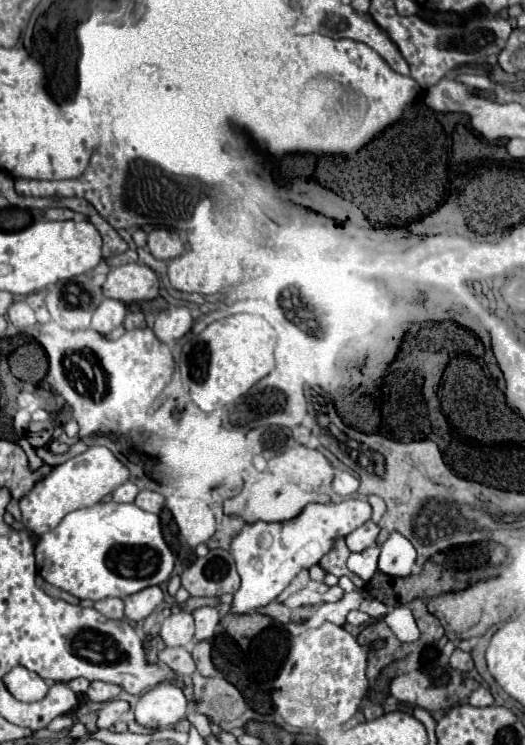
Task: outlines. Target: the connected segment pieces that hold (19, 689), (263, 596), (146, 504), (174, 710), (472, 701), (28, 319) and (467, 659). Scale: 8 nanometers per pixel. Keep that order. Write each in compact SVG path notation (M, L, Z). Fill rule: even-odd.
M25 667L9 671L1 681L19 701L41 701L49 691L49 685L45 683L45 679Z
M361 499L341 503L309 503L297 517L281 523L245 523L231 539L231 555L241 575L241 589L233 595L233 613L253 613L271 603L301 569L311 569L325 553L333 549L335 539L347 537L359 525L371 519L371 505Z
M139 491L137 497L135 497L135 505L141 507L143 511L149 511L149 513L159 513L161 507L163 507L163 495L155 493L155 491Z
M157 685L139 697L135 721L151 729L167 729L187 715L187 697L175 685Z
M479 687L479 689L473 691L471 697L469 697L469 705L473 705L473 707L489 707L489 705L493 705L493 703L495 703L495 699L493 699L493 695L489 693L489 689L485 689L485 687Z
M19 299L9 307L7 319L17 327L29 327L29 325L35 325L35 311L25 301Z
M455 649L453 655L451 655L451 667L457 669L457 671L471 671L473 669L473 659L469 653L461 651L461 649Z

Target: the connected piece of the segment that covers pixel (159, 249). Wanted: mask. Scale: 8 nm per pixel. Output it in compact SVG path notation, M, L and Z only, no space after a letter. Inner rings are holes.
M153 229L147 237L147 247L149 247L153 257L163 259L163 261L179 257L185 249L179 235L175 231L169 231L169 229Z

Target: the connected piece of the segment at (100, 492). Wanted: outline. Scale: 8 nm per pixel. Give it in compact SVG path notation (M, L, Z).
M93 445L85 453L57 465L19 501L23 513L21 521L33 533L43 535L47 531L53 531L67 513L99 503L105 495L123 485L127 479L129 479L129 469L107 447Z

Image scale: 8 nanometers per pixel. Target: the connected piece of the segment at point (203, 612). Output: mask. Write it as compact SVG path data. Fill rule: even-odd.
M199 607L193 611L195 639L211 639L219 625L219 613L215 607Z

